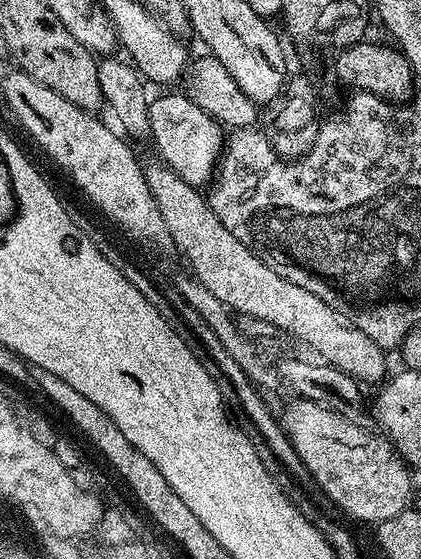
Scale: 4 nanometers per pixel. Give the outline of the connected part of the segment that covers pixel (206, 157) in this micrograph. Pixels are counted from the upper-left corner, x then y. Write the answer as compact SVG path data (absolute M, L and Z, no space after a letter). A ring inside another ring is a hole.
M187 95L160 96L148 106L150 140L160 151L159 159L172 168L190 186L203 189L211 185L226 143L225 133L215 118L189 100Z

